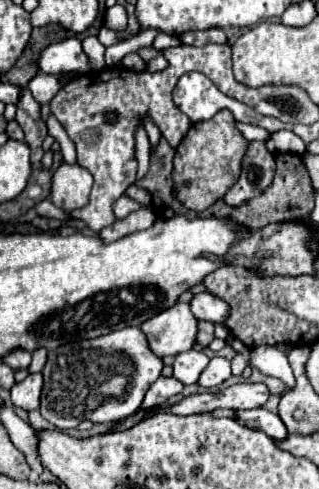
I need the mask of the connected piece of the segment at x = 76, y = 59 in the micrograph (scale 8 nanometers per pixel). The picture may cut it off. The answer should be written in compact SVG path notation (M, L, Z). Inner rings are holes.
M67 37L63 41L47 45L37 59L37 67L39 71L49 75L59 75L69 71L75 71L75 73L91 71L87 55L81 49L81 41L75 37Z

